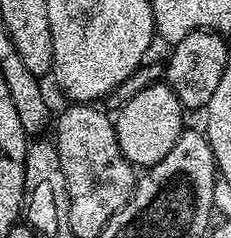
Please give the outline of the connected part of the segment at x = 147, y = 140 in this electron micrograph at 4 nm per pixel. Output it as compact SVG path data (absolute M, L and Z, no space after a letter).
M157 83L146 87L146 91L138 91L134 99L120 106L114 117L118 147L122 147L122 155L126 155L126 159L133 167L141 167L140 165L150 167L166 159L170 147L178 143L180 134L186 128L184 116L186 110L168 84Z

